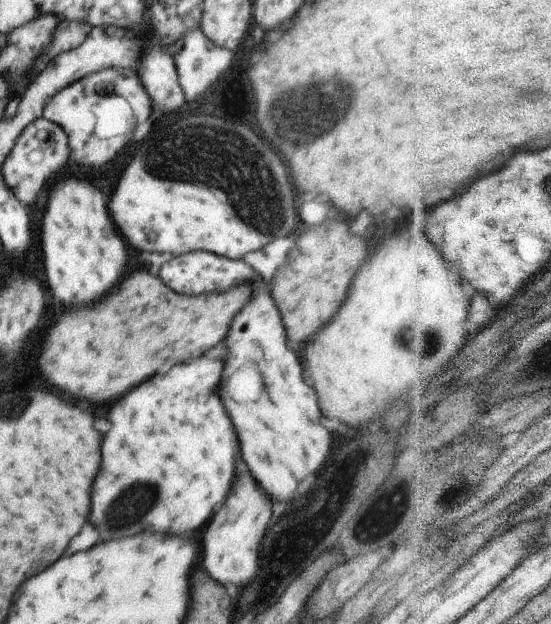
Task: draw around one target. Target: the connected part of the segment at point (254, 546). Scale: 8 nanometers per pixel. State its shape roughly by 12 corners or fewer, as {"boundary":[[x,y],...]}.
{"boundary":[[250,474],[212,518],[208,574],[238,588],[254,582],[256,550],[272,504]]}

